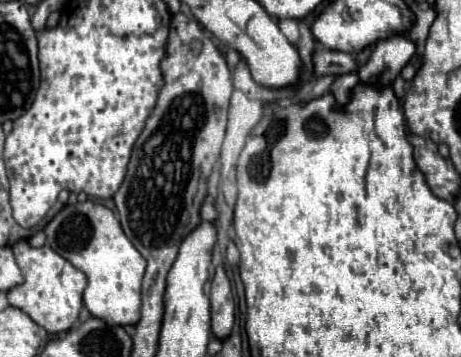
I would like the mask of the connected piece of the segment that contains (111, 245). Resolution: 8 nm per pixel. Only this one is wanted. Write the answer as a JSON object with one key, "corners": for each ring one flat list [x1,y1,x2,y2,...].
{"corners":[[94,201,66,205,44,229,48,245,70,261,88,279,84,289,86,309,110,325,136,325,140,319,140,289,146,271,146,259,124,235,116,215]]}

